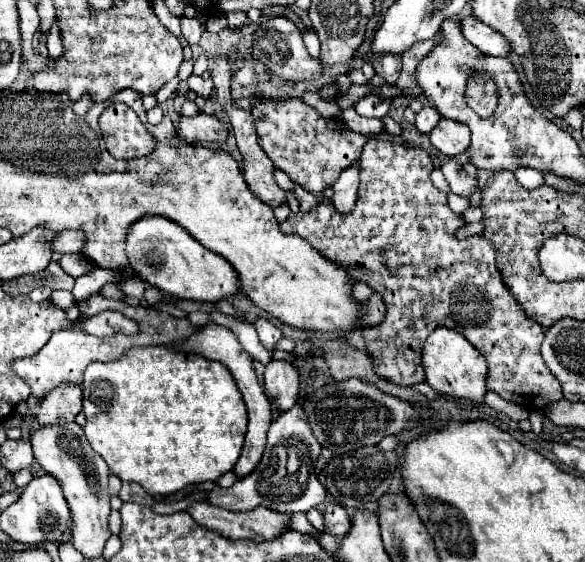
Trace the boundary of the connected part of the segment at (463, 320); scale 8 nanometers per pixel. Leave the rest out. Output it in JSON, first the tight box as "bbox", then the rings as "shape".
{"bbox":[281,136,561,410],"shape":[[[379,136],[371,137],[363,147],[361,182],[355,210],[347,216],[339,216],[333,204],[329,204],[329,200],[323,200],[311,212],[291,214],[281,224],[281,232],[301,236],[321,256],[325,256],[333,264],[339,264],[351,280],[367,284],[383,298],[387,308],[383,322],[363,330],[365,348],[373,358],[373,370],[379,378],[389,380],[397,386],[415,386],[423,382],[423,344],[435,328],[445,326],[463,334],[487,358],[487,388],[491,392],[523,408],[545,410],[549,404],[561,400],[561,384],[549,372],[545,360],[541,358],[541,342],[545,336],[545,328],[535,324],[535,320],[531,320],[529,316],[523,316],[523,308],[519,308],[519,304],[503,284],[501,274],[495,266],[493,244],[481,236],[471,236],[465,240],[455,238],[455,230],[461,226],[461,216],[447,206],[447,194],[433,186],[429,178],[429,172],[433,168],[433,158],[425,150],[407,148]]]}

